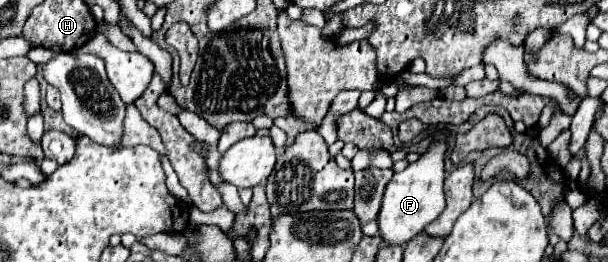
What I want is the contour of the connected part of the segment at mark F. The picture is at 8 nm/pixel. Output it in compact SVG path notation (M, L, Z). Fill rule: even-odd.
M434 142L426 154L420 156L418 162L410 164L402 172L394 172L388 182L382 198L382 206L378 212L378 228L384 244L406 244L414 236L418 236L436 216L444 210L444 154L446 142Z

